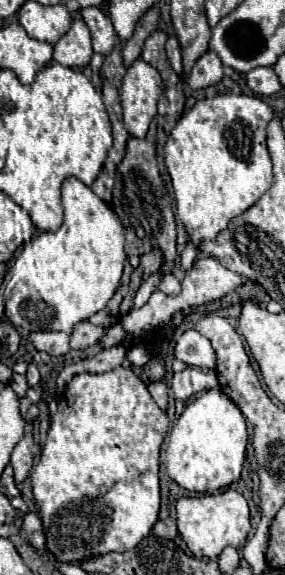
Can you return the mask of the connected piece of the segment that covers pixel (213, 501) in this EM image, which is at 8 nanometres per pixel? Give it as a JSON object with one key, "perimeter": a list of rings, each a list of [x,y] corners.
{"perimeter":[[[231,489],[201,497],[181,497],[177,501],[177,529],[195,557],[215,559],[227,545],[241,547],[247,541],[251,529],[249,505],[241,493]]]}

